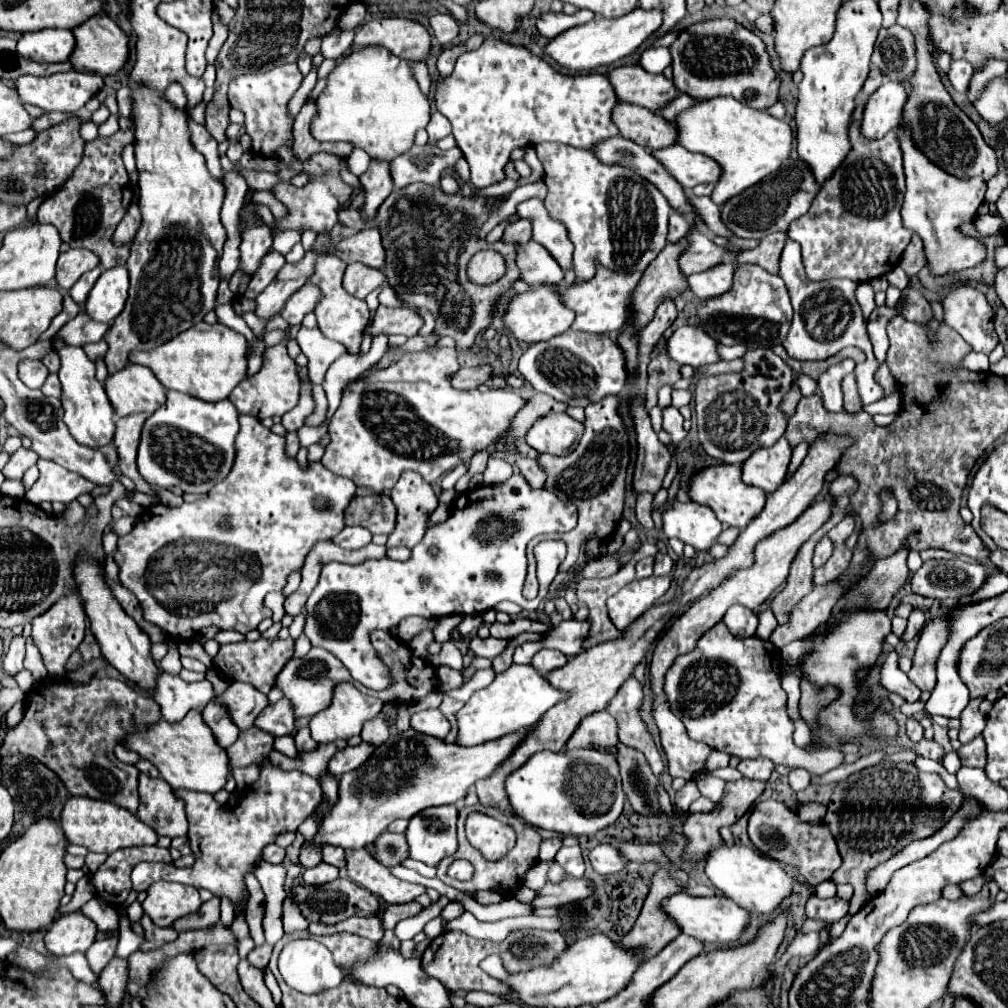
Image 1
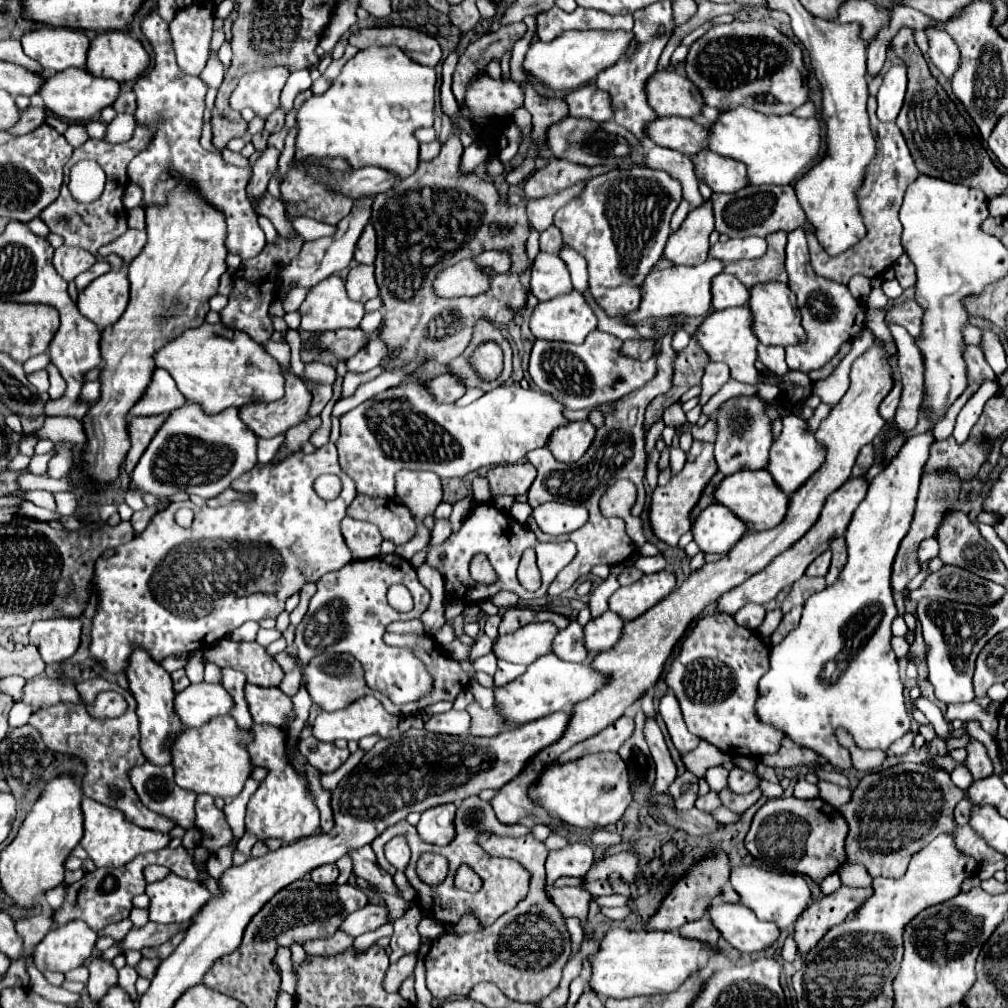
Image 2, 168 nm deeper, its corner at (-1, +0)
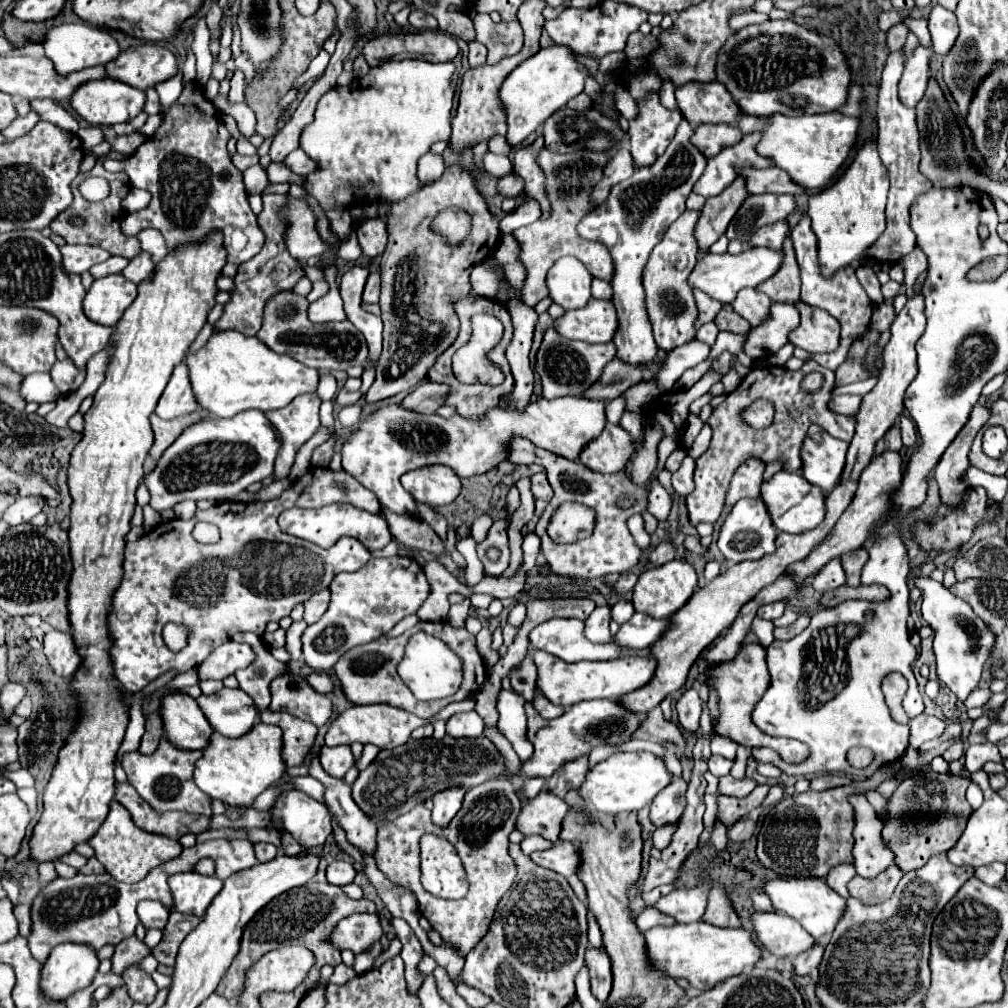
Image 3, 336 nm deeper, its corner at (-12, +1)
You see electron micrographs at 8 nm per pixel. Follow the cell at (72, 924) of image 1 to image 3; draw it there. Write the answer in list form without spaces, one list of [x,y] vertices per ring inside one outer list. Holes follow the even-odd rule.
[[[55,946],[41,970],[41,992],[51,1004],[65,1002],[73,992],[87,988],[99,968],[97,954],[89,946]]]

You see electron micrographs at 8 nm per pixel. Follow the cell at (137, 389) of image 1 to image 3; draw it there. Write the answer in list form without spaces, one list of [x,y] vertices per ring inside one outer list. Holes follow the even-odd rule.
[[[181,362],[179,366],[175,366],[169,384],[157,402],[155,414],[163,420],[171,420],[171,418],[195,412],[197,406],[199,404],[193,396],[191,382],[189,382],[189,368],[185,362]]]

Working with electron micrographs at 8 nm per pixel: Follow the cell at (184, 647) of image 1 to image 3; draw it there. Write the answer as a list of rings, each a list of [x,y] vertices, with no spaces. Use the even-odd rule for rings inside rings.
[[[223,688],[213,696],[199,696],[197,702],[205,716],[209,716],[211,726],[223,736],[239,738],[247,734],[259,718],[255,702],[243,690]]]

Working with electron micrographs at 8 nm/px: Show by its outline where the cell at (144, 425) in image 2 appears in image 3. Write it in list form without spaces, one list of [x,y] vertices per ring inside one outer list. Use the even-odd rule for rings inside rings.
[[[197,410],[189,416],[181,416],[181,418],[173,418],[173,420],[161,420],[153,414],[151,426],[153,426],[153,432],[155,432],[155,444],[151,448],[151,460],[157,462],[161,458],[161,454],[181,436],[181,432],[185,428],[189,428],[191,424],[197,424],[203,418],[209,418],[207,410]]]

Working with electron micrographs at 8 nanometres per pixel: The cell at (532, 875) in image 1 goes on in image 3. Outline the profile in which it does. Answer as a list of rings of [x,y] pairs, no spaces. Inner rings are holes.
[[[559,842],[555,846],[551,846],[549,850],[541,850],[541,852],[531,852],[529,858],[533,858],[535,864],[553,870],[561,876],[573,876],[577,870],[577,846],[573,846],[571,842]]]

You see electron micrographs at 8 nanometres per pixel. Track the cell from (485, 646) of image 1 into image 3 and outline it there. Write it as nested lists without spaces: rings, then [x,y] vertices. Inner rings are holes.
[[[555,618],[551,622],[543,622],[533,628],[529,640],[535,648],[545,650],[565,662],[579,660],[615,660],[623,656],[623,646],[619,646],[613,638],[605,644],[595,644],[583,634],[583,620]]]

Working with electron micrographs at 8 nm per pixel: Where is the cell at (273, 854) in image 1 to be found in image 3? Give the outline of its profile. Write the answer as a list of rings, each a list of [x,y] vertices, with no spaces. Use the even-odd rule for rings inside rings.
[[[257,842],[253,848],[255,848],[255,856],[257,856],[259,862],[269,862],[269,860],[273,860],[277,856],[277,846],[273,846],[273,844]]]

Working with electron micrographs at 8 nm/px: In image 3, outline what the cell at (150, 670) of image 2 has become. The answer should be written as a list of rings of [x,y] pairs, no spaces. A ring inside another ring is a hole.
[[[169,692],[163,698],[161,718],[167,738],[183,750],[205,750],[215,732],[197,700],[179,692]]]

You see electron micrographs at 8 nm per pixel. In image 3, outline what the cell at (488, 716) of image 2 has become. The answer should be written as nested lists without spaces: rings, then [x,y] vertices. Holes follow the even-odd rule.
[[[527,652],[525,659],[515,666],[510,673],[513,690],[522,695],[526,701],[532,701],[534,698],[537,668],[533,662],[529,652]]]

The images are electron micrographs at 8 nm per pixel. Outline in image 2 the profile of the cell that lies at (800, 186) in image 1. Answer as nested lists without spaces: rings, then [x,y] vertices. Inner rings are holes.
[[[748,185],[736,193],[712,193],[712,207],[716,219],[716,231],[728,237],[766,237],[774,231],[794,231],[804,225],[806,213],[798,203],[794,185]]]

